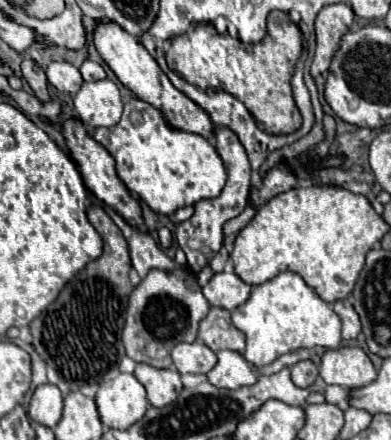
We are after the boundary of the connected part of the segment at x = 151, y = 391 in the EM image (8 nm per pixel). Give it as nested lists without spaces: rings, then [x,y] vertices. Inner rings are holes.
[[[138,364],[134,376],[142,382],[148,392],[148,402],[156,408],[164,408],[166,404],[174,402],[182,392],[180,374],[172,368],[158,370],[148,364]]]

